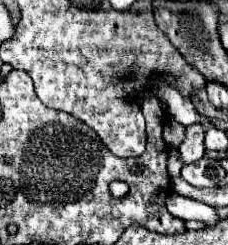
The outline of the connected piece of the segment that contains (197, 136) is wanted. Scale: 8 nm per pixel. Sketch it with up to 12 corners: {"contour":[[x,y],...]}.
{"contour":[[186,128],[186,140],[177,149],[182,164],[204,156],[204,130]]}

